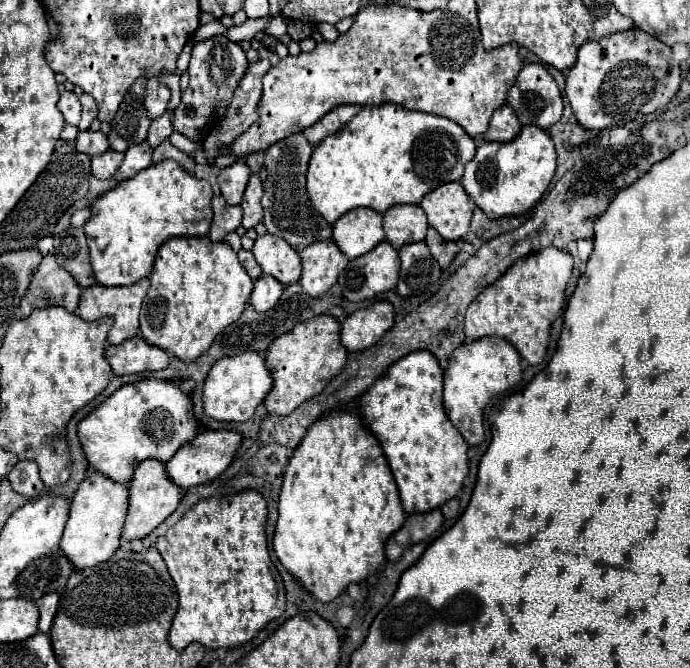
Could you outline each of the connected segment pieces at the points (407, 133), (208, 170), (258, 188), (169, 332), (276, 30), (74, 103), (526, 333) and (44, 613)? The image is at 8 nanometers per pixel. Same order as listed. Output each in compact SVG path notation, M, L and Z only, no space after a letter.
M382 103L376 107L366 105L338 133L326 137L314 147L306 173L306 189L312 207L328 223L334 223L338 217L356 207L370 207L378 213L384 213L398 203L420 203L426 193L442 183L460 181L464 167L468 161L472 161L474 153L474 139L450 119L426 115L422 111L410 111L396 103Z
M196 164L194 175L198 179L204 179L211 183L214 194L219 195L219 185L217 183L217 177L220 173L220 169L217 169L216 167L210 166L210 165L202 165L202 164Z
M256 173L250 175L250 181L248 181L248 187L246 187L246 193L244 193L244 199L240 203L240 207L244 209L244 217L242 217L242 225L246 229L252 229L256 227L256 223L262 221L262 205L260 205L260 199L262 199L262 181Z
M174 237L168 239L160 245L156 261L154 261L154 269L150 273L150 291L142 303L142 311L140 311L140 335L168 351L170 355L182 359L182 361L194 361L196 357L200 357L210 343L214 341L214 337L228 327L230 323L234 323L242 311L246 309L246 303L250 299L254 281L250 279L250 275L246 273L246 269L242 267L242 263L236 257L236 251L228 245L228 243L214 243L208 237Z
M280 15L272 17L272 21L268 23L266 33L268 33L268 35L274 35L274 37L282 37L282 35L286 33L286 21L284 21Z
M64 91L58 101L58 109L62 111L66 123L78 125L80 123L80 101L74 91Z
M546 247L538 253L516 261L494 285L482 289L482 293L468 305L464 319L464 333L468 341L498 335L508 339L518 353L530 363L538 365L546 357L550 341L550 325L562 313L564 289L572 277L572 255Z
M48 593L44 597L40 597L36 601L36 605L40 607L40 631L42 633L48 633L50 631L50 625L52 625L52 619L56 615L56 607L58 607L58 595L56 593Z

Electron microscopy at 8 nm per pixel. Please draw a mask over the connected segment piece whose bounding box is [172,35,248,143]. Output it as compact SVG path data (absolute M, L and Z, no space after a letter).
M222 35L196 43L192 49L190 67L188 67L190 85L182 95L182 103L176 107L176 117L172 119L174 131L186 135L194 143L202 143L204 137L210 133L210 129L214 129L226 115L234 89L238 87L240 79L246 73L246 63L248 59L244 49Z

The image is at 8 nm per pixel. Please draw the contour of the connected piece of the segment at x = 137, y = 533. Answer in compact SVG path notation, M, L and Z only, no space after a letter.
M146 459L142 461L136 469L134 475L128 483L130 487L130 503L128 503L128 513L126 521L122 525L122 541L134 541L134 539L144 539L154 527L158 527L180 503L182 489L178 489L164 471L164 463L156 459Z

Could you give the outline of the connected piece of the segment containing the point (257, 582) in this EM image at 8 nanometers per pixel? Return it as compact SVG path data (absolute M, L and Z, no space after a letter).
M246 489L234 495L224 495L220 499L198 501L176 525L172 525L156 541L180 597L178 611L174 615L168 643L174 649L184 649L192 641L198 641L210 649L234 647L250 641L268 621L284 613L286 599L280 599L282 581L270 561L268 541L266 541L266 501L256 489Z

